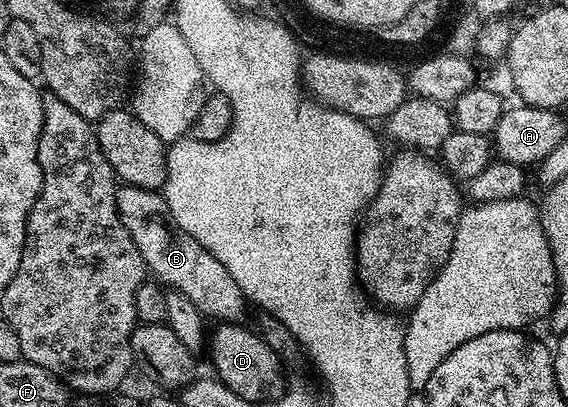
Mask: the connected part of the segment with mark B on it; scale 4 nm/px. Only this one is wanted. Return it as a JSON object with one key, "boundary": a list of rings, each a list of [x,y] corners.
{"boundary":[[[121,184],[116,191],[116,206],[126,231],[130,231],[130,239],[134,239],[142,255],[147,272],[159,284],[182,292],[205,318],[213,317],[213,322],[240,323],[245,320],[246,298],[234,275],[230,275],[230,271],[226,271],[198,239],[186,235],[186,231],[168,216],[163,192]]]}

